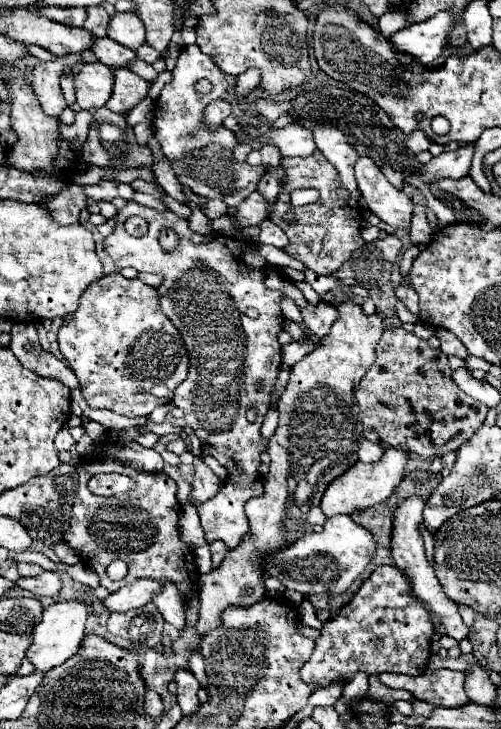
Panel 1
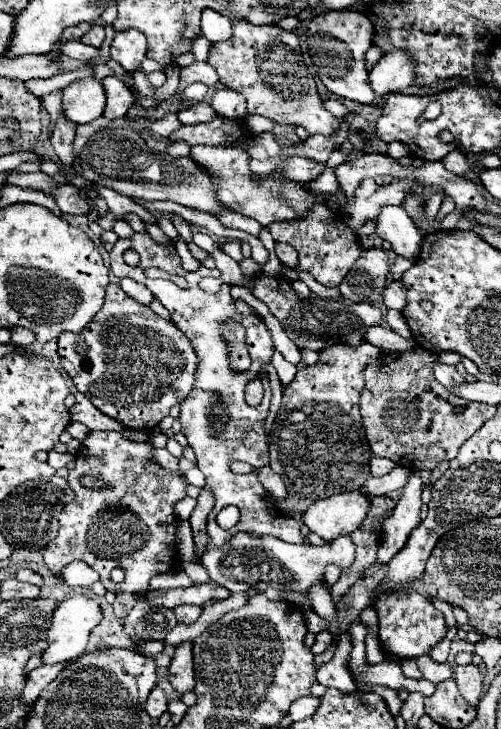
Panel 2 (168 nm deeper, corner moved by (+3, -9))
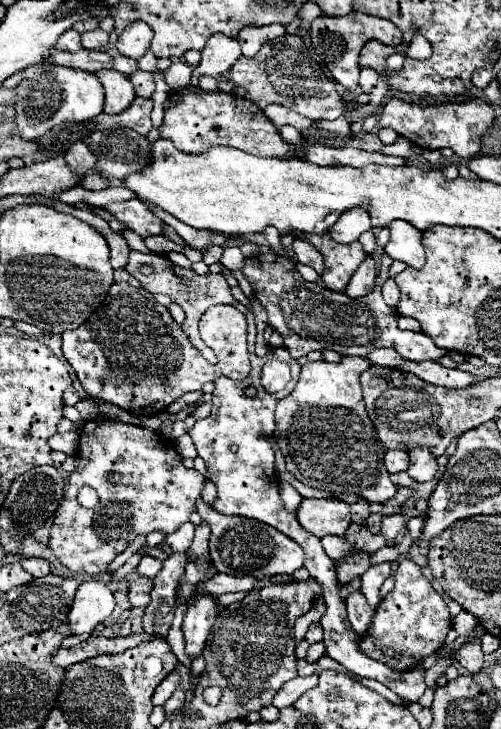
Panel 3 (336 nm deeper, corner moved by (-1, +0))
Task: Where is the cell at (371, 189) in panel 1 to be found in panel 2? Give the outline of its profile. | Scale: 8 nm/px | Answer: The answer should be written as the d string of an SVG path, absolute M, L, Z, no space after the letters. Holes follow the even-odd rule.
M382 207L376 219L376 235L388 241L398 255L412 259L420 253L422 237L404 207Z

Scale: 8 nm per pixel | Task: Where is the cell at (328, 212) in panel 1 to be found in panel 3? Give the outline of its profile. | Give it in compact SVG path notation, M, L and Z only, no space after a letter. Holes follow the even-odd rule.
M328 232L324 234L298 234L298 238L308 240L310 244L316 246L316 250L322 252L324 256L324 286L334 290L334 292L344 292L348 286L352 274L356 268L366 260L366 252L362 250L360 242L352 244L338 244L330 238Z

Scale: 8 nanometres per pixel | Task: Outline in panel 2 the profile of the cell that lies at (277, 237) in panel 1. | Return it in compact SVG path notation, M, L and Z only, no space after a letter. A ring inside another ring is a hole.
M276 243L274 251L276 251L276 257L278 257L284 265L296 267L296 263L298 263L298 253L296 253L296 249L294 249L292 245L288 245L288 243Z

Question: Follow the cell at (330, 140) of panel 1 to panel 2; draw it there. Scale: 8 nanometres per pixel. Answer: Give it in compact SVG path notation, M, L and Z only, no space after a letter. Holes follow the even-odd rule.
M232 21L234 35L220 43L210 43L208 51L208 63L218 71L220 81L234 91L240 91L248 99L248 113L250 115L262 115L276 123L290 123L290 125L302 125L310 135L334 135L338 131L338 119L324 109L322 99L318 95L314 77L306 71L306 65L302 65L302 51L296 33L284 31L278 25L250 25L250 21Z

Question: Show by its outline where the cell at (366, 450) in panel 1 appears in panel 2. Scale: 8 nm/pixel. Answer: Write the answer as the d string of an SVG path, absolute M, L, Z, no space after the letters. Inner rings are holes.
M380 457L370 459L370 473L372 475L386 475L392 467L394 467L394 463L390 459L380 459Z

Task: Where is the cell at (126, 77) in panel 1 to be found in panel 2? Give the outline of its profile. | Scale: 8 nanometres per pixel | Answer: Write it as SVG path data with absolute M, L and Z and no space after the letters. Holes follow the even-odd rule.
M106 77L106 79L102 79L102 85L106 91L104 117L108 117L108 119L124 117L126 111L136 103L130 87L124 81L120 81L118 77Z

